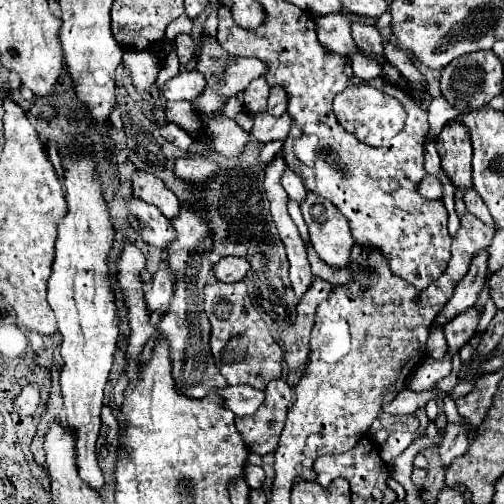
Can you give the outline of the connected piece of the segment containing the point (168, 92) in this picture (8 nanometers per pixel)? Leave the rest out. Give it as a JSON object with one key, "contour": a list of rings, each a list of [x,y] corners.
{"contour":[[[181,71],[179,75],[175,75],[173,79],[169,79],[163,87],[161,87],[161,95],[167,101],[193,101],[197,95],[201,95],[201,91],[205,89],[205,77],[197,71]]]}

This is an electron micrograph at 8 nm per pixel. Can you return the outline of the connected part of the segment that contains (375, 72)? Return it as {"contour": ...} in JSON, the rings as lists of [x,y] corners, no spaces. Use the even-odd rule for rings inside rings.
{"contour":[[[357,55],[355,59],[351,59],[353,71],[359,79],[373,79],[381,75],[381,63],[375,57],[367,57],[367,55]]]}

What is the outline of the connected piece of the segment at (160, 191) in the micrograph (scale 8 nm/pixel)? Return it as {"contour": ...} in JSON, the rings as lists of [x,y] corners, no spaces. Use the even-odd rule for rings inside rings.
{"contour":[[[135,171],[133,175],[133,195],[155,205],[167,219],[177,217],[179,213],[179,199],[173,191],[165,187],[161,179],[157,179],[151,173]]]}

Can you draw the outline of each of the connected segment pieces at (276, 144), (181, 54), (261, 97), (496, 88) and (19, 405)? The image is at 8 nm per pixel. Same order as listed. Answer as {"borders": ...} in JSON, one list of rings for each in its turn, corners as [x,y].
{"borders":[[[[271,141],[271,143],[265,143],[263,145],[263,149],[261,149],[261,153],[259,153],[259,161],[263,163],[263,165],[267,165],[267,163],[271,163],[273,159],[275,159],[275,155],[281,151],[281,141]]],[[[177,35],[175,37],[175,49],[177,49],[177,57],[181,61],[181,65],[187,65],[195,53],[195,43],[189,35]]],[[[265,77],[253,79],[249,83],[249,87],[243,91],[243,99],[245,99],[245,109],[249,113],[265,113],[267,111],[267,97],[269,97],[269,87]]],[[[477,51],[471,55],[461,55],[457,61],[451,61],[441,73],[441,93],[451,105],[455,105],[461,115],[475,107],[487,105],[493,97],[503,93],[503,63],[495,57],[493,51]]],[[[37,385],[23,387],[19,397],[13,401],[13,407],[19,415],[33,415],[35,409],[39,407],[39,387]]]]}

